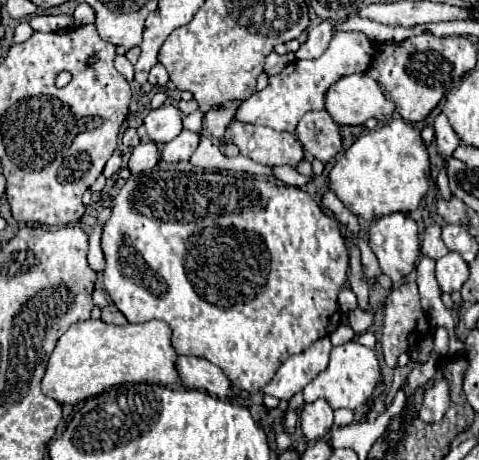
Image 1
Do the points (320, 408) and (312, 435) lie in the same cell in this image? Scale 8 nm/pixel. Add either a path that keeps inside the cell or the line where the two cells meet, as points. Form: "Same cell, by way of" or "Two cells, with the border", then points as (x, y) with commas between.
Same cell, by way of (318, 429)

